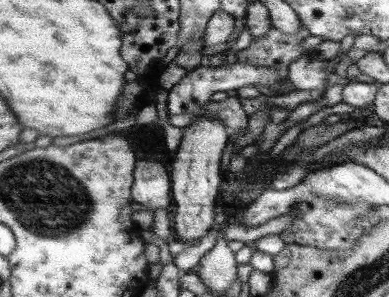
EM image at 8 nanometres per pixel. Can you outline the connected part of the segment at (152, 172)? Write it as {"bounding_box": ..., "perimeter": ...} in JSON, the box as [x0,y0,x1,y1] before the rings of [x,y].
{"bounding_box":[133,159,173,211],"perimeter":[[[142,159],[137,163],[135,178],[133,196],[136,202],[151,211],[172,205],[173,175],[168,165],[158,159]]]}

